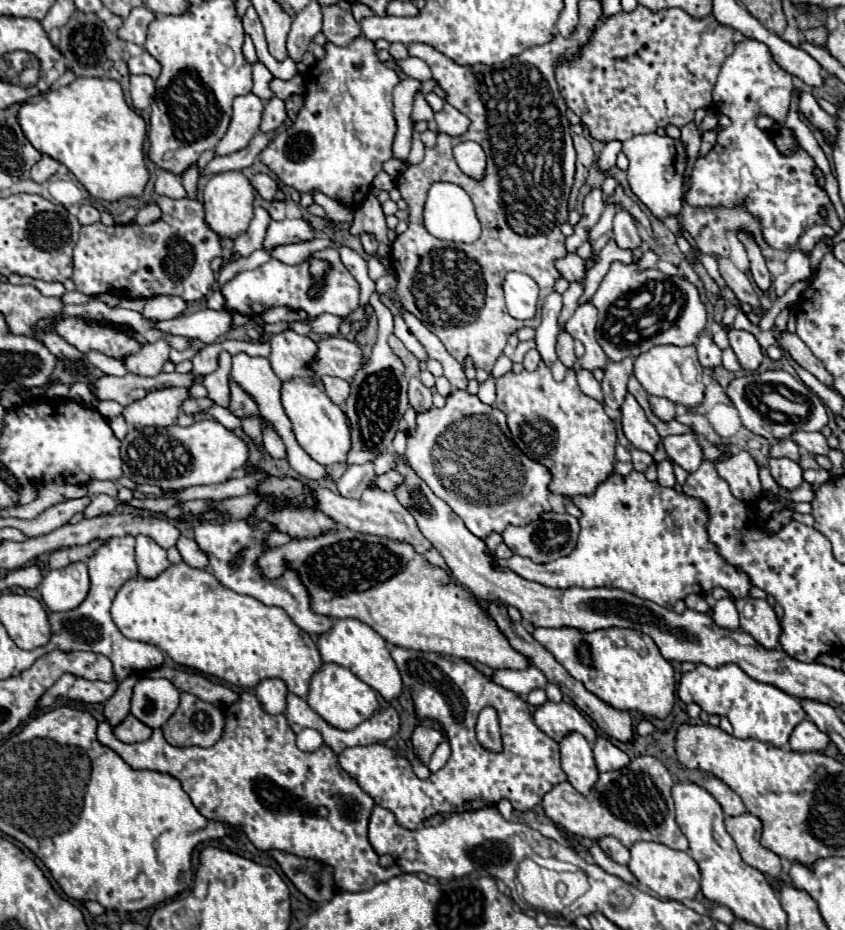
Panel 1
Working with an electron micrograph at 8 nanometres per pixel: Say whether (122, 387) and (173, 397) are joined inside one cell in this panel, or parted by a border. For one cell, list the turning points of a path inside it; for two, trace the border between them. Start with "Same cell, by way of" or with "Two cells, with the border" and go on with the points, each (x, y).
Two cells, with the border (124, 407), (133, 404), (135, 401), (143, 400), (143, 397), (156, 390), (169, 387), (186, 387), (190, 389)

